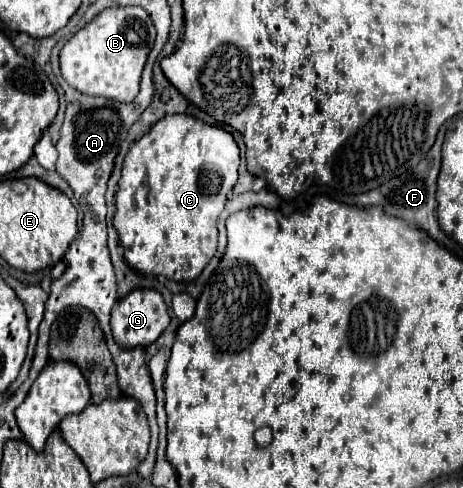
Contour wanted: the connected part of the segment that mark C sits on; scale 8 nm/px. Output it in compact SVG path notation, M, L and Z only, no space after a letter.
M165 115L161 121L157 121L149 133L145 133L139 141L135 141L125 157L123 163L123 171L121 171L121 179L119 179L119 191L115 195L115 217L113 217L113 225L117 229L119 235L119 243L125 249L125 261L139 273L151 273L151 275L165 275L167 279L173 281L193 281L195 277L201 275L201 271L205 269L205 265L211 261L211 257L217 251L217 219L225 207L227 201L227 193L233 189L235 181L237 181L237 167L239 167L239 147L233 139L231 133L227 133L221 127L213 127L207 125L201 119L195 119L191 115Z

